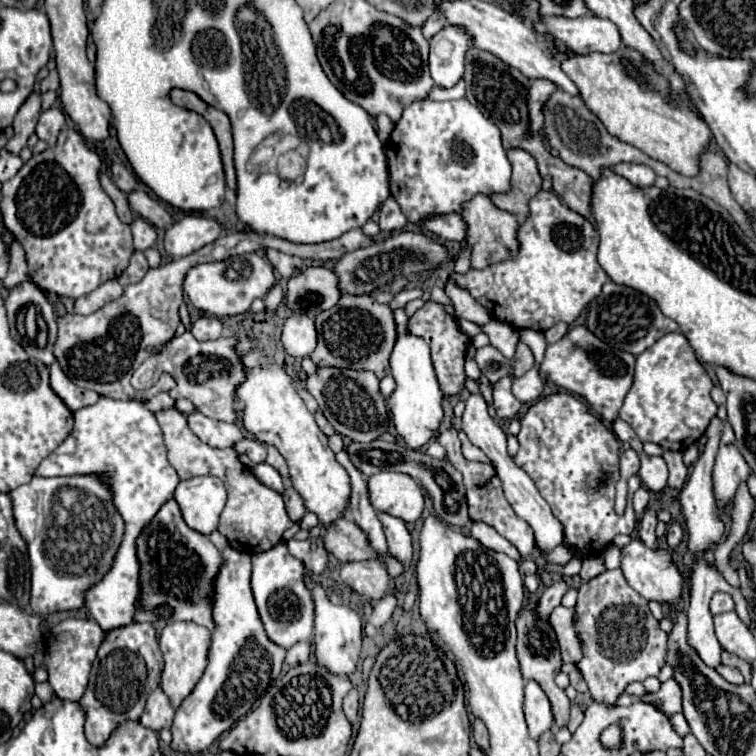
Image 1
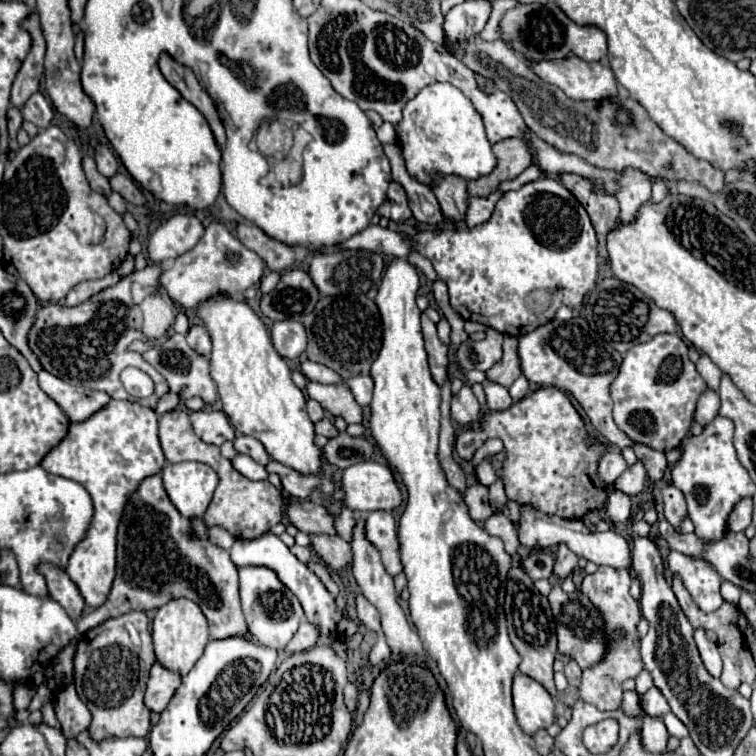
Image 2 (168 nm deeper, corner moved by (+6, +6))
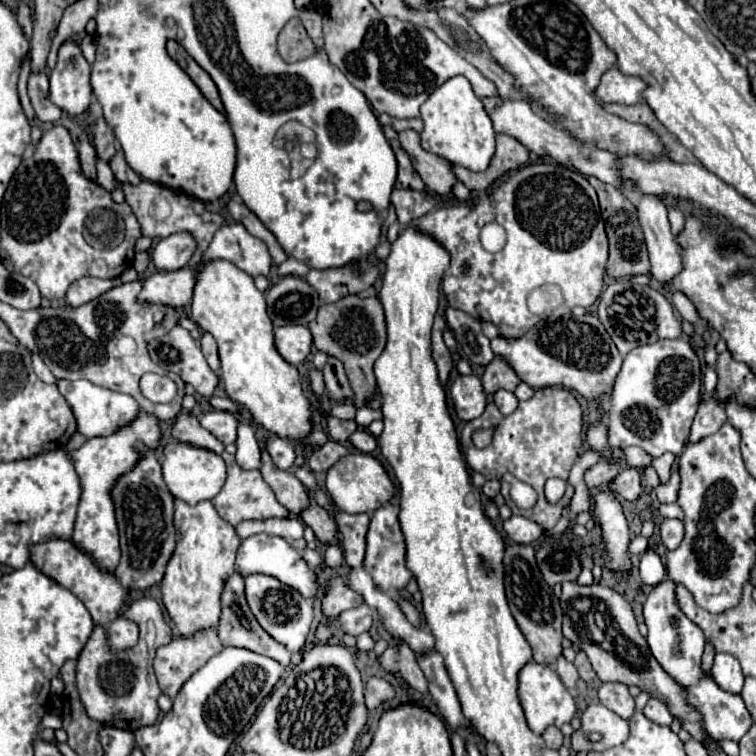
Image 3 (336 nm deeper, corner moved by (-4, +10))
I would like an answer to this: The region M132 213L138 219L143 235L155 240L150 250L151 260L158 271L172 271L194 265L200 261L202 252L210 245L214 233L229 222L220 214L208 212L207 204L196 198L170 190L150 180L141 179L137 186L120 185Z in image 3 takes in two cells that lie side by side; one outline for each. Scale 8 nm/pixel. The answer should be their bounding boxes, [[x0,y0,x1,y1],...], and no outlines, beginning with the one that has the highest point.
[[120,179,229,265],[150,232,198,271]]

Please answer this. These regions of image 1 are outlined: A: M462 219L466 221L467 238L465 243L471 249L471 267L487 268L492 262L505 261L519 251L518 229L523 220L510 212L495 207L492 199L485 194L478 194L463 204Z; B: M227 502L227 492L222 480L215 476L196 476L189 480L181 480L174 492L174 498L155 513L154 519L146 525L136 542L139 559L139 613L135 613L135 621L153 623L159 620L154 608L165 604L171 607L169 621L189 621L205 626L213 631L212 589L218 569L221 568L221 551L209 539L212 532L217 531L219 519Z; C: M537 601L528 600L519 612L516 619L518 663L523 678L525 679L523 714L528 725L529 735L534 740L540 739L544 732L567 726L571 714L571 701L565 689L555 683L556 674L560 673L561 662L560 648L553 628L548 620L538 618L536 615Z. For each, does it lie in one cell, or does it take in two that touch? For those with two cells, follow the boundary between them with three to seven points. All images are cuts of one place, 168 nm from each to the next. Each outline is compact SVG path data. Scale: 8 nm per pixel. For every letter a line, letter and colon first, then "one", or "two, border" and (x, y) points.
A: one
B: two, border (173, 498), (180, 510), (183, 521), (208, 537)
C: two, border (526, 682), (529, 679), (533, 679), (544, 692), (549, 701), (554, 726)

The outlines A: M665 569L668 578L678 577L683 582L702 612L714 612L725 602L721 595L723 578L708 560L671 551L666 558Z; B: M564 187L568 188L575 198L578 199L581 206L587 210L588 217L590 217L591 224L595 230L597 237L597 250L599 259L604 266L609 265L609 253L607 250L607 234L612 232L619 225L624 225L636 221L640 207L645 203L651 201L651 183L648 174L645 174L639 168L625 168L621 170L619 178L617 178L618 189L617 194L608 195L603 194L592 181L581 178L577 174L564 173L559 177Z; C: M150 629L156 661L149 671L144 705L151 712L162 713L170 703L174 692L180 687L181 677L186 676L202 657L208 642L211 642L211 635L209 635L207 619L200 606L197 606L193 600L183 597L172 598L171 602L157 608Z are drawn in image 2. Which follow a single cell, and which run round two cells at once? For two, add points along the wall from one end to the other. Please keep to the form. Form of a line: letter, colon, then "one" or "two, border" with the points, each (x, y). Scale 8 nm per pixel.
A: one
B: two, border (615, 195), (619, 207), (617, 215), (617, 222), (619, 224)
C: two, border (156, 661), (178, 672), (181, 676)

